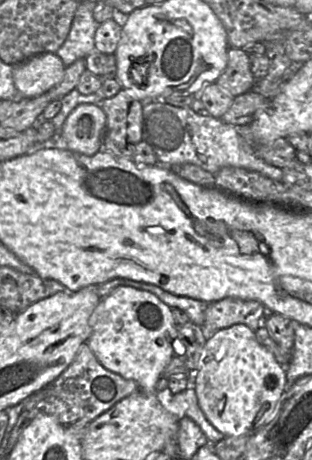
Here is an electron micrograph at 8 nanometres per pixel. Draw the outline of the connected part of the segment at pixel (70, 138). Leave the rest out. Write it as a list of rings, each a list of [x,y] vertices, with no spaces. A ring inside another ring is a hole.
[[[100,104],[77,105],[62,127],[63,147],[84,155],[94,155],[103,149],[107,116]]]

